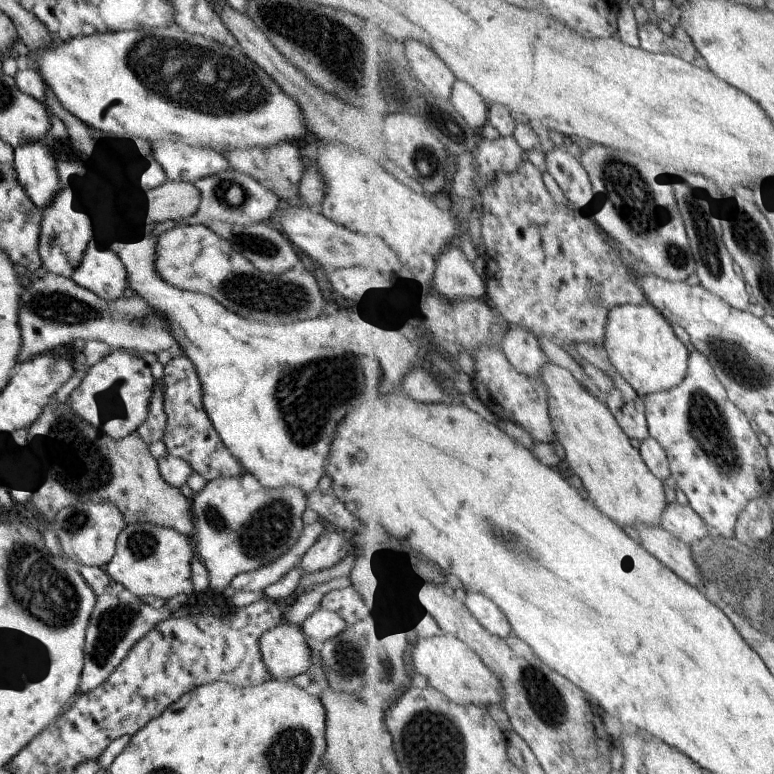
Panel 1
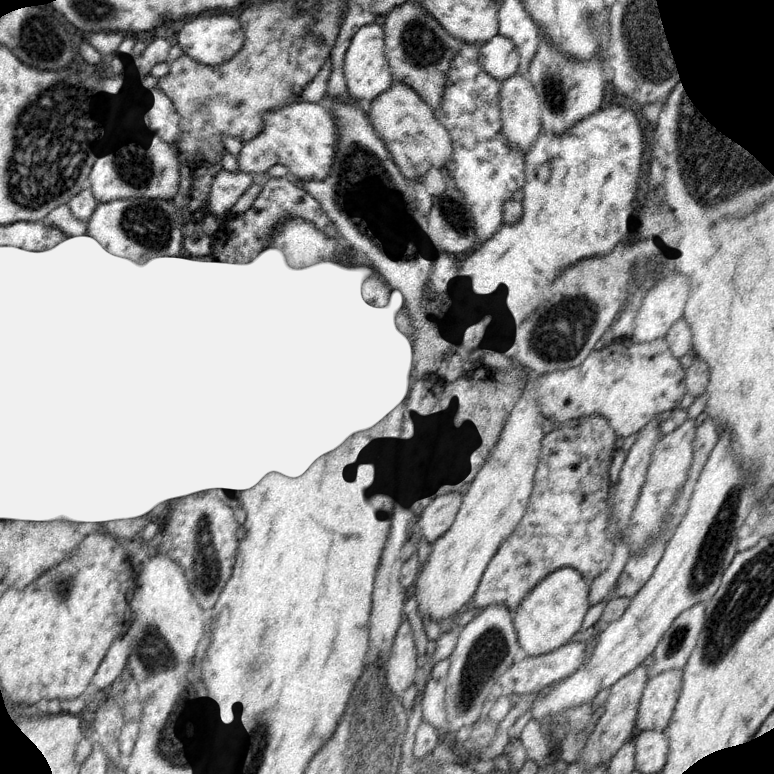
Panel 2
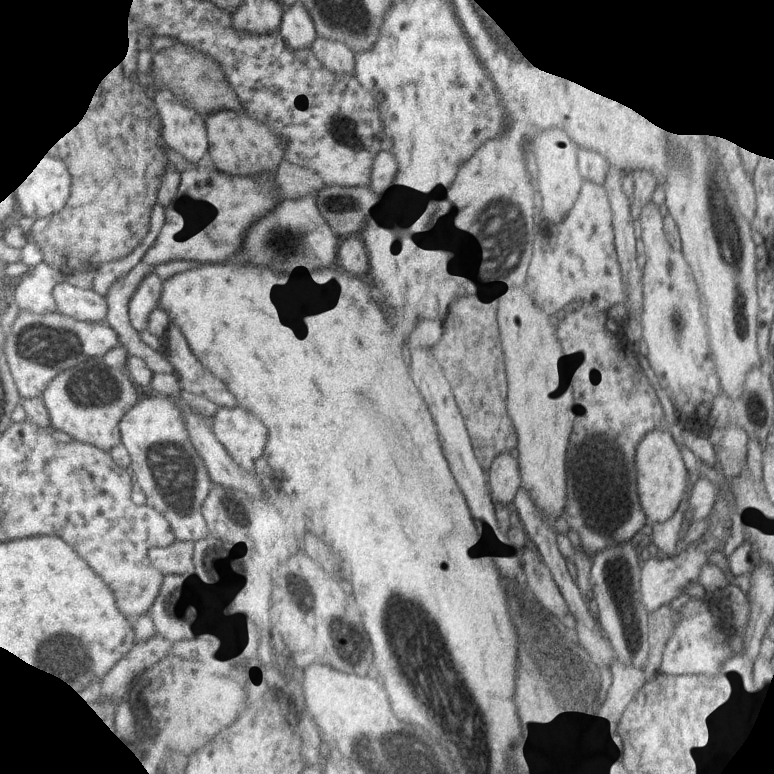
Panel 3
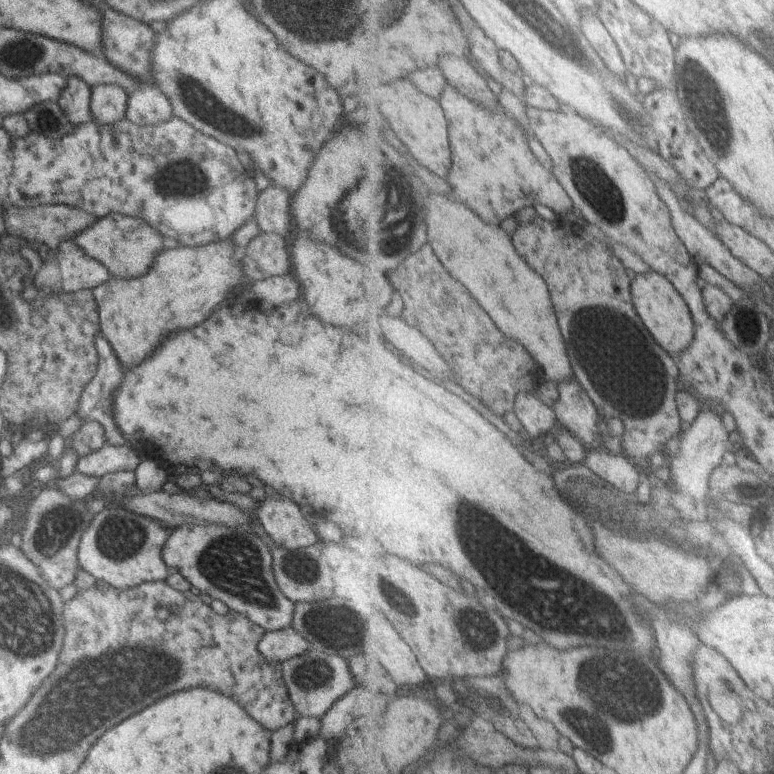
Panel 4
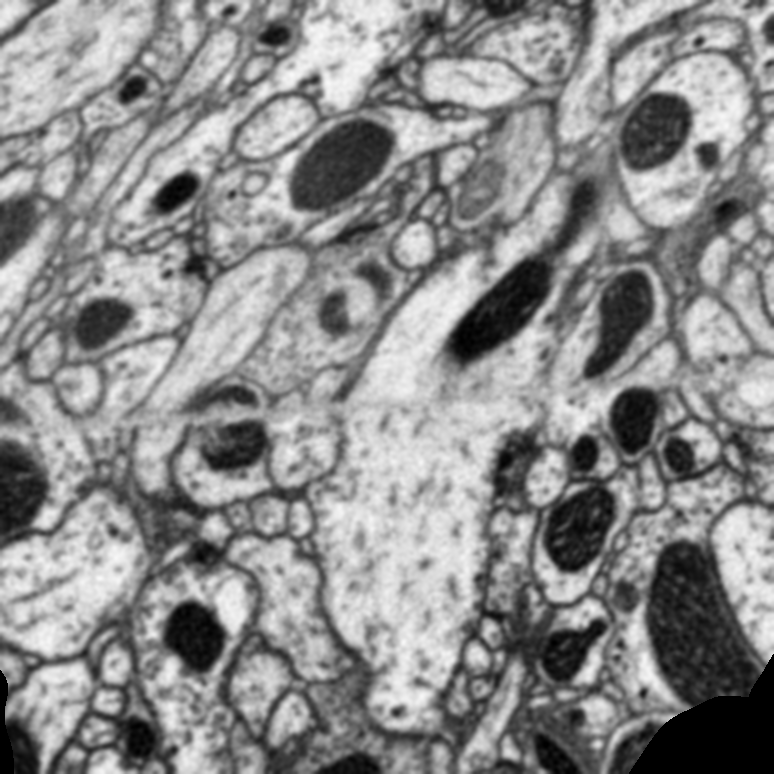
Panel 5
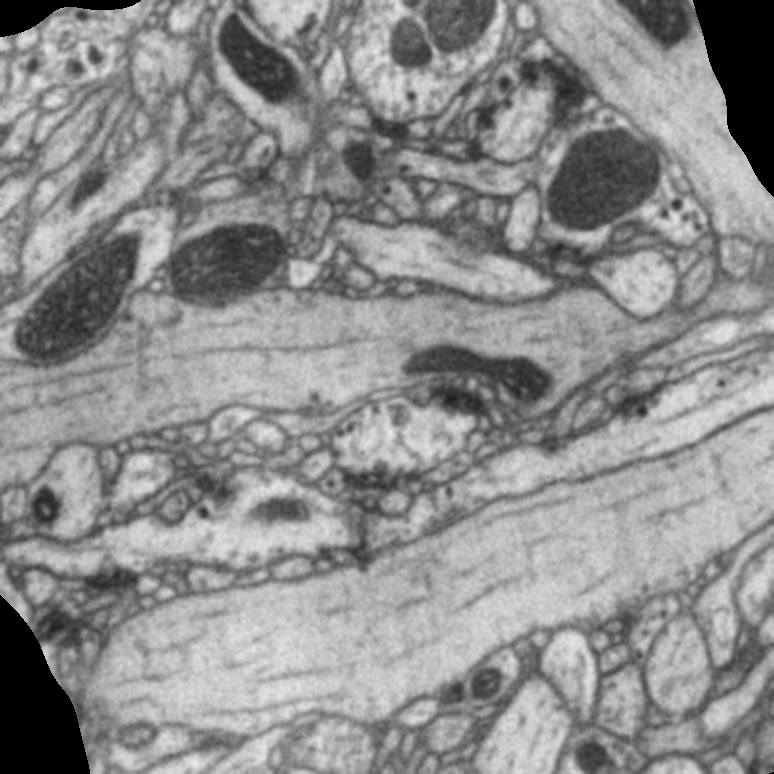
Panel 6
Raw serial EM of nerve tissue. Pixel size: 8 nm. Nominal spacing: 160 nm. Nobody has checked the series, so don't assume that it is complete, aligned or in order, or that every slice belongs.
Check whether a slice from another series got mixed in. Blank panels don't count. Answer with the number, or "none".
6

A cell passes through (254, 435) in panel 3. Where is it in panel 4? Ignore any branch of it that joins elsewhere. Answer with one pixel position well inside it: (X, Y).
(280, 518)

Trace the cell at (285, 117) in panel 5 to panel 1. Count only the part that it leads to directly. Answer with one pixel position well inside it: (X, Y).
(643, 345)

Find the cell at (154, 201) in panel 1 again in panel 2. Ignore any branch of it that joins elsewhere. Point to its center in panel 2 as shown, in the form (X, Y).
(418, 51)

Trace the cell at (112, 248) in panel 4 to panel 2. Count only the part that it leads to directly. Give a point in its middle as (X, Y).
(413, 137)

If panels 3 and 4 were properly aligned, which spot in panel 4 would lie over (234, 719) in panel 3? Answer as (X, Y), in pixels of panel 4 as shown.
(422, 751)

